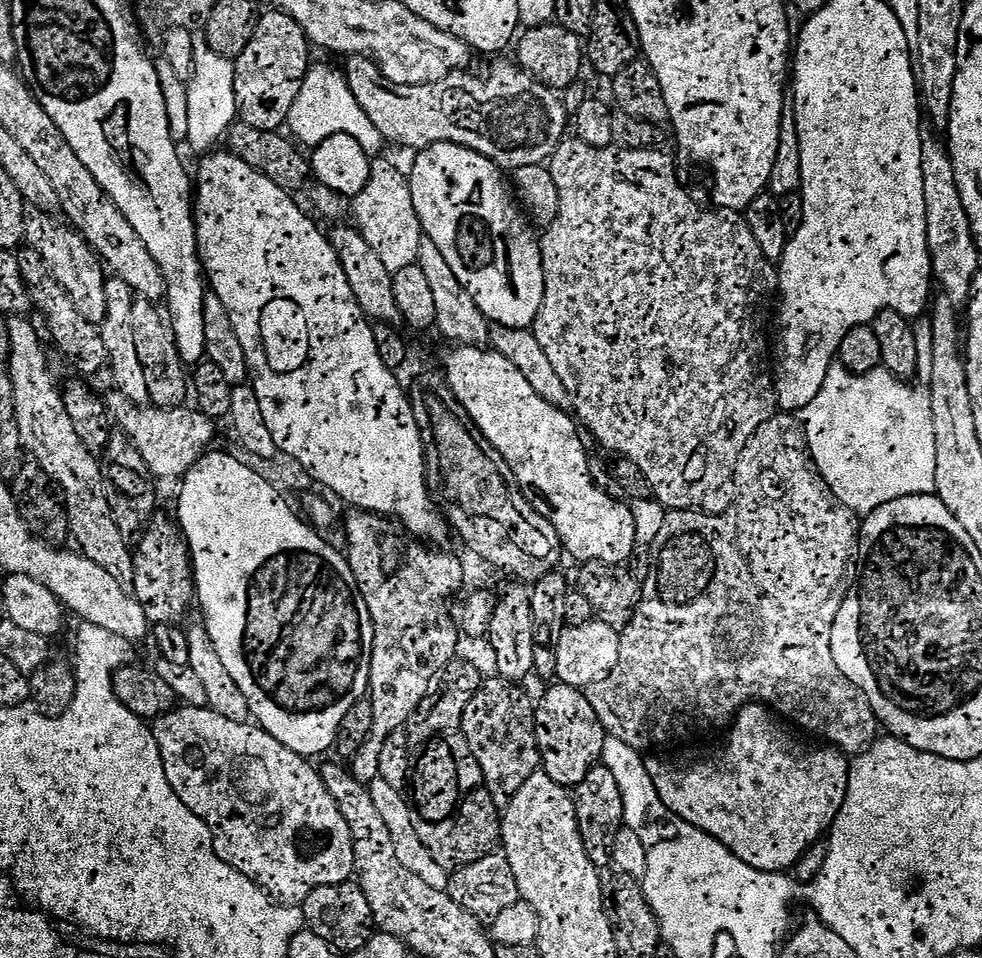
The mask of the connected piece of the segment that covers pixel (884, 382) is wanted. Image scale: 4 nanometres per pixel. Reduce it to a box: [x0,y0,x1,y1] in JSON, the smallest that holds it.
[802,366,936,513]

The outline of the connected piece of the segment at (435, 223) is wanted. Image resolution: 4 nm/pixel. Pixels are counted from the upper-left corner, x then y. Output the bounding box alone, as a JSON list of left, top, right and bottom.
[410,144,546,329]

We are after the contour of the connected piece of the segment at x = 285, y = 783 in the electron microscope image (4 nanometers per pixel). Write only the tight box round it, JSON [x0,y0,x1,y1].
[150,706,356,906]

